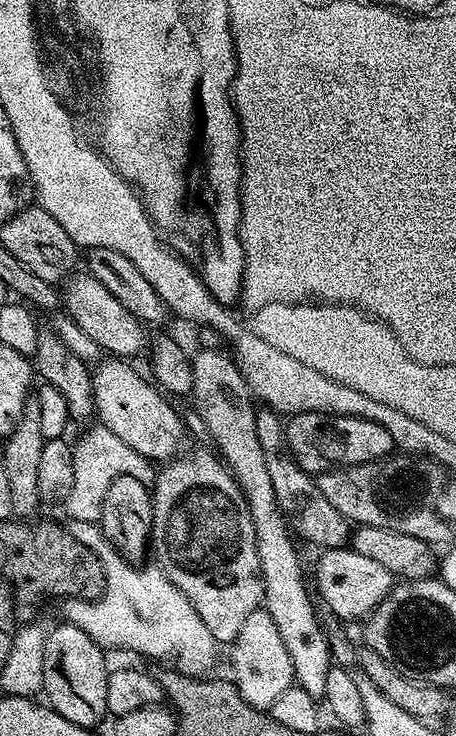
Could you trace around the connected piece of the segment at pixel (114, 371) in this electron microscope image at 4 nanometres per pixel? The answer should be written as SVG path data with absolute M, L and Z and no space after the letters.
M104 358L91 369L92 393L96 403L95 415L98 417L99 423L106 426L106 430L118 434L118 438L122 438L122 442L126 442L126 446L138 450L138 454L142 454L147 460L167 462L181 451L180 443L183 442L184 436L186 437L181 413L179 411L176 413L172 409L171 402L173 401L166 398L165 393L155 383L147 384L128 364L131 363L120 358Z

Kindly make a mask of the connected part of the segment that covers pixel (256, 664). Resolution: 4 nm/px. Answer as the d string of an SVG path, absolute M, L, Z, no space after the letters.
M263 607L256 608L254 614L248 615L242 630L238 630L238 638L234 638L227 652L228 660L232 663L230 679L251 708L271 709L274 698L279 698L282 690L293 687L292 663L286 654L286 646L282 646L274 618L270 618Z

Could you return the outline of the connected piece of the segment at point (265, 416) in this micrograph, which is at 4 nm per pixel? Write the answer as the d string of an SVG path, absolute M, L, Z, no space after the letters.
M260 410L256 414L258 442L262 444L262 454L266 454L266 470L270 470L270 482L274 486L274 498L280 511L290 521L295 535L313 544L316 550L343 548L350 540L350 522L330 502L316 485L313 473L302 470L298 462L288 453L284 441L285 421L271 410Z

